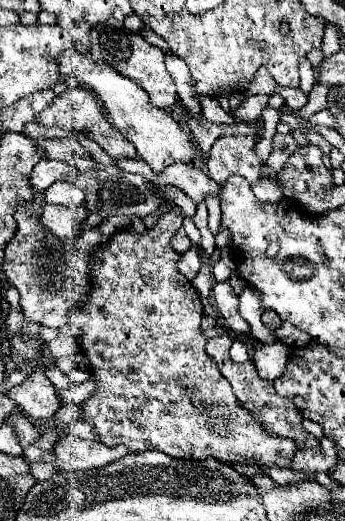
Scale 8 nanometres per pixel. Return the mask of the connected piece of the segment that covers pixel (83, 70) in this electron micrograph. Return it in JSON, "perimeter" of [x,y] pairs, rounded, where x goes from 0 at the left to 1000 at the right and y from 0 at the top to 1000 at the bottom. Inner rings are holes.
{"perimeter":[[[194,96],[171,107],[171,138],[223,150],[299,192],[316,234],[391,280],[397,299],[414,303],[443,330],[467,330],[472,319],[490,319],[501,311],[548,311],[554,303],[577,299],[577,292],[559,284],[554,261],[519,246],[496,219],[432,200],[432,184],[420,184],[420,173],[409,173],[397,157],[368,154],[339,134],[316,131],[316,123],[275,115],[264,104]]]}

